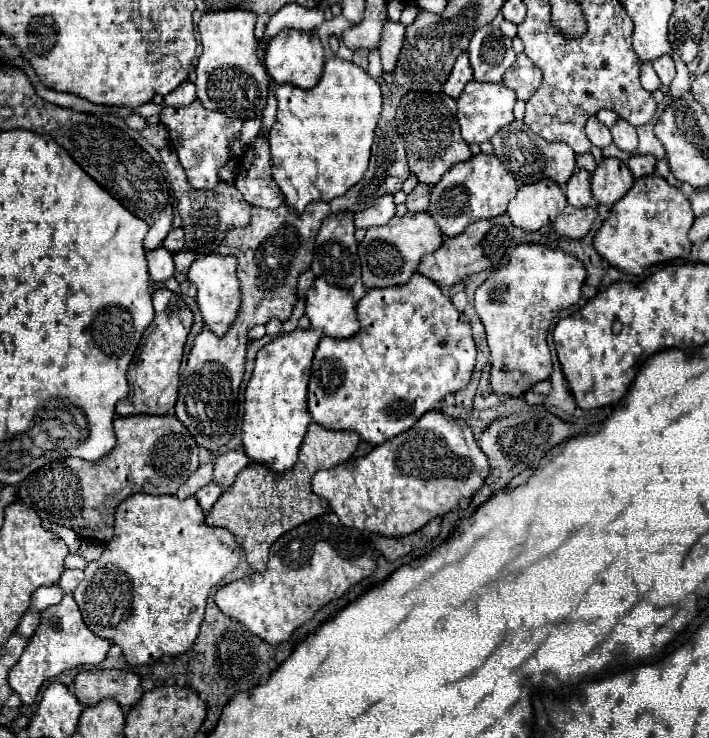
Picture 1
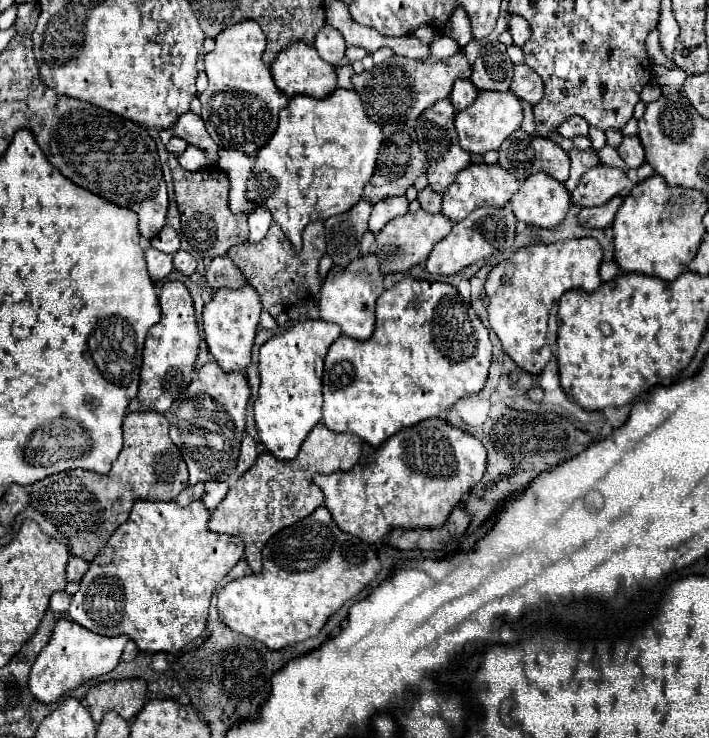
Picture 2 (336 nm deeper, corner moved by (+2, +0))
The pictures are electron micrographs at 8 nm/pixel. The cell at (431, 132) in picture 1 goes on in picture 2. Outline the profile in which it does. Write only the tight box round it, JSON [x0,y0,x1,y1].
[416,99,470,193]

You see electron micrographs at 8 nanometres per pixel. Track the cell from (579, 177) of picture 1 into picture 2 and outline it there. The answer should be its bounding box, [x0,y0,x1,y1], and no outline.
[564,149,600,191]

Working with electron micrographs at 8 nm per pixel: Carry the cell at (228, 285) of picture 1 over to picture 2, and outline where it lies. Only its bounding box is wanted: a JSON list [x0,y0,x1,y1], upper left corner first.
[202,285,260,373]

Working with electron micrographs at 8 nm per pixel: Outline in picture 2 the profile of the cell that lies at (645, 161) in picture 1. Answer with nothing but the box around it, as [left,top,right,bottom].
[618,137,644,169]

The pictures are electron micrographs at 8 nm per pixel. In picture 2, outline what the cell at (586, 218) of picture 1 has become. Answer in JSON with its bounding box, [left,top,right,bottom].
[578,195,624,229]

